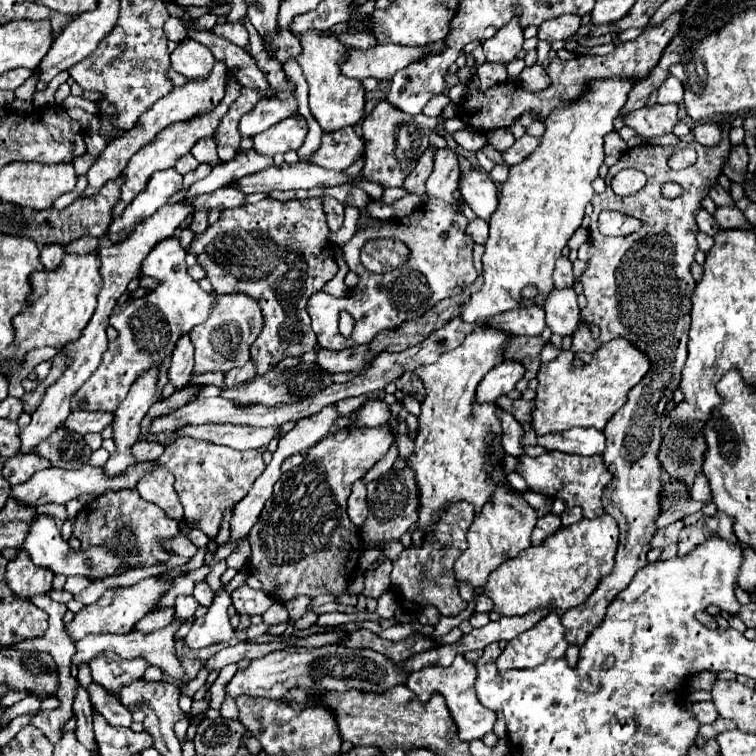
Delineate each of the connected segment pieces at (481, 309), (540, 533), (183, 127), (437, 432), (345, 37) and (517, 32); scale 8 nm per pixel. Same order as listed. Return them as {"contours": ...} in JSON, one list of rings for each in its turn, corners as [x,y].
{"contours":[[[[598,79],[590,83],[588,95],[584,95],[584,99],[578,99],[568,107],[560,107],[546,119],[546,133],[542,135],[542,145],[522,163],[510,167],[510,175],[502,183],[498,209],[490,219],[490,237],[482,255],[484,285],[460,309],[460,317],[464,321],[486,321],[494,315],[520,309],[524,301],[522,289],[528,285],[538,289],[538,295],[532,299],[532,305],[544,305],[544,299],[548,299],[550,291],[554,289],[554,263],[562,257],[562,249],[568,245],[576,229],[580,229],[584,209],[594,197],[592,181],[598,177],[598,169],[604,163],[604,135],[614,131],[614,119],[620,115],[620,109],[624,107],[630,89],[632,81],[620,79]]],[[[544,515],[538,519],[536,527],[534,527],[534,533],[532,533],[532,545],[540,545],[544,543],[552,533],[556,533],[560,529],[560,517],[558,515]]],[[[228,75],[226,95],[224,95],[224,99],[222,99],[212,111],[208,111],[208,113],[204,113],[204,115],[198,115],[196,119],[190,119],[190,121],[184,121],[184,123],[174,123],[172,127],[166,127],[164,131],[160,131],[160,133],[156,135],[156,139],[152,139],[152,143],[148,143],[148,147],[142,147],[142,149],[130,159],[128,167],[126,167],[124,173],[122,173],[124,179],[126,179],[126,183],[124,183],[124,187],[122,187],[122,197],[120,197],[120,201],[118,201],[118,205],[114,207],[114,217],[118,217],[118,215],[124,211],[124,207],[136,197],[136,193],[140,193],[140,191],[146,187],[146,183],[148,183],[148,179],[150,179],[150,175],[152,175],[154,171],[172,167],[178,157],[190,153],[192,145],[194,145],[198,139],[202,139],[202,137],[212,137],[214,131],[216,131],[216,127],[218,127],[218,123],[220,123],[220,119],[222,119],[222,115],[228,113],[228,107],[236,101],[236,95],[240,95],[240,91],[242,91],[242,85],[236,83],[236,79],[234,79],[232,75]]],[[[476,325],[470,335],[452,351],[444,353],[434,365],[414,371],[414,379],[420,379],[426,387],[426,397],[420,411],[420,427],[414,437],[414,453],[408,465],[416,471],[418,485],[418,521],[416,527],[422,533],[432,533],[444,511],[460,501],[474,507],[476,513],[492,499],[496,487],[510,487],[504,471],[504,447],[502,427],[496,403],[476,403],[476,389],[488,369],[494,369],[504,361],[500,347],[512,339],[506,331]]],[[[341,33],[337,35],[339,40],[346,47],[366,50],[377,44],[377,40],[372,33]]],[[[512,19],[508,25],[498,29],[496,37],[484,41],[484,53],[488,63],[510,63],[516,59],[516,55],[522,51],[524,35],[522,27],[516,19]]]]}

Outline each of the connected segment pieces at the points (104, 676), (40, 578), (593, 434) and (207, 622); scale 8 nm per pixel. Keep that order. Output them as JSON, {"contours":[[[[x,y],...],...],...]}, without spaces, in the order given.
{"contours":[[[[102,653],[90,663],[94,683],[100,683],[110,693],[118,693],[122,685],[140,679],[146,669],[144,659],[120,659],[114,653]]],[[[20,551],[6,567],[6,583],[20,599],[30,599],[34,595],[48,595],[52,591],[54,573],[34,567],[26,551]]],[[[574,427],[562,431],[560,435],[544,435],[544,437],[536,437],[534,431],[522,435],[522,445],[536,445],[536,443],[546,449],[590,457],[590,455],[604,453],[606,437],[602,431],[596,431],[592,427]]],[[[222,591],[214,597],[208,613],[202,619],[196,619],[186,635],[186,643],[190,649],[210,647],[214,643],[226,643],[234,637],[234,629],[230,625],[226,609],[230,607],[228,591]]]]}

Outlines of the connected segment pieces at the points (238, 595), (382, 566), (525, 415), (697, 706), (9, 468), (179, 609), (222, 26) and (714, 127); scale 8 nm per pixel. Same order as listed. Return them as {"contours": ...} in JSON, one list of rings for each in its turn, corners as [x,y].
{"contours":[[[[246,585],[238,587],[232,593],[232,605],[240,615],[264,615],[268,607],[272,607],[272,595],[264,593],[262,589],[250,589]]],[[[376,561],[368,571],[366,571],[366,587],[364,595],[378,599],[384,591],[390,589],[390,571],[392,571],[392,561]]],[[[502,395],[500,399],[498,399],[498,405],[504,409],[504,411],[508,411],[510,415],[514,415],[516,417],[516,421],[520,421],[520,423],[524,423],[524,421],[530,421],[532,419],[532,411],[534,411],[534,401],[526,401],[526,399],[510,399],[510,397],[506,397],[506,395]]],[[[694,703],[692,713],[700,723],[714,723],[720,715],[716,715],[716,705],[714,703]]],[[[36,453],[14,455],[4,465],[4,477],[8,479],[10,485],[18,485],[18,483],[26,483],[36,471],[42,471],[42,469],[48,469],[48,467],[50,467],[48,459],[44,459]]],[[[193,595],[178,596],[175,601],[175,617],[185,619],[194,616],[194,613],[199,606]]],[[[242,21],[236,23],[216,23],[210,29],[214,35],[220,35],[222,39],[228,39],[230,43],[236,43],[238,47],[248,47],[248,31],[244,29]]],[[[704,123],[704,125],[698,125],[694,129],[694,137],[704,147],[716,147],[722,139],[722,131],[720,131],[718,123]]]]}

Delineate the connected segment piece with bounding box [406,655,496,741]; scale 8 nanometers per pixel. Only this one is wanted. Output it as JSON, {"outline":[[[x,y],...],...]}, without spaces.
{"outline":[[[456,655],[454,663],[450,667],[424,667],[412,675],[408,675],[408,687],[412,687],[412,691],[418,695],[418,699],[430,699],[432,693],[442,693],[450,715],[458,727],[458,735],[464,741],[474,741],[474,739],[482,739],[488,731],[492,731],[494,723],[496,723],[496,713],[486,709],[474,691],[474,683],[476,683],[476,667],[472,663],[468,663],[462,655]]]}

